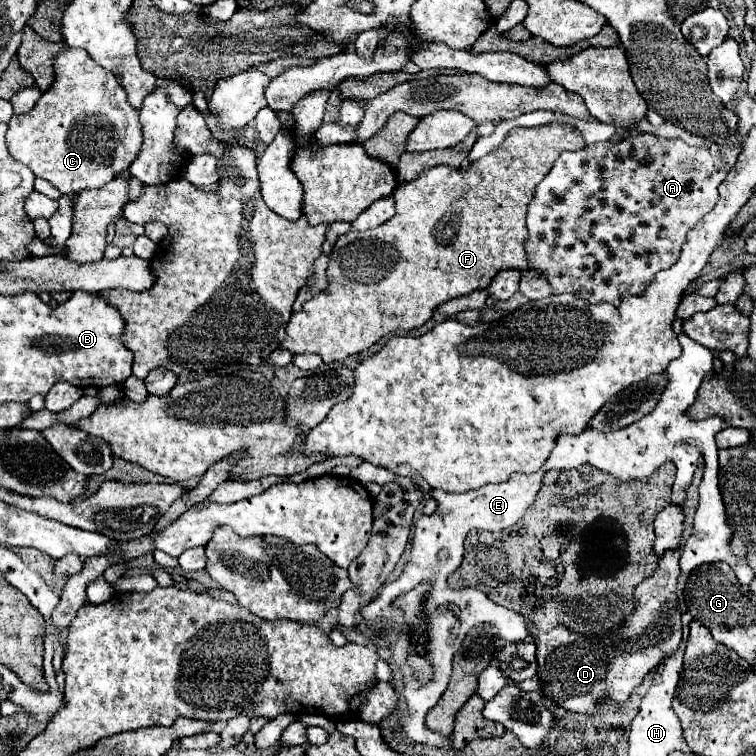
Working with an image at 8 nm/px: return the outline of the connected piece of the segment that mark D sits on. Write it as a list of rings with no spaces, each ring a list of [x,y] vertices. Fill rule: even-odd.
[[[667,550],[655,574],[635,588],[635,612],[625,626],[607,636],[581,636],[563,626],[537,634],[539,694],[571,712],[595,712],[595,704],[609,698],[621,704],[643,676],[653,670],[681,642],[681,612],[677,604],[679,550]]]

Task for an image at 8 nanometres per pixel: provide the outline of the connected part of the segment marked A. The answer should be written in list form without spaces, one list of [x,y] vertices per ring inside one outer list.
[[[629,134],[621,142],[599,142],[599,144],[585,146],[581,150],[575,150],[575,152],[561,152],[561,156],[553,164],[551,172],[537,186],[535,198],[529,204],[529,214],[527,214],[529,240],[527,240],[525,248],[527,248],[531,270],[539,270],[541,274],[545,274],[549,278],[549,284],[553,286],[555,294],[573,292],[577,298],[583,298],[583,300],[587,300],[591,304],[599,304],[599,302],[619,304],[621,294],[641,296],[643,290],[647,288],[647,284],[653,280],[653,276],[659,270],[665,270],[665,268],[673,266],[679,260],[681,248],[683,248],[683,244],[687,240],[687,232],[693,230],[695,224],[707,212],[711,212],[711,208],[717,204],[717,198],[719,198],[717,188],[725,180],[725,176],[727,176],[727,168],[721,162],[719,152],[717,152],[715,146],[711,146],[711,148],[693,148],[693,146],[685,144],[683,140],[665,140],[665,138],[659,138],[659,136],[653,136],[653,134]]]

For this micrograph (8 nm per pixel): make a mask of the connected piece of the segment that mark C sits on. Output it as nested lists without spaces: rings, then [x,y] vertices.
[[[67,48],[55,56],[53,62],[55,80],[51,88],[41,96],[37,106],[21,116],[9,120],[7,148],[9,154],[29,166],[35,176],[51,182],[61,194],[77,194],[83,188],[99,188],[127,170],[141,150],[141,128],[137,110],[131,108],[125,88],[117,82],[115,74],[95,64],[81,48]]]

